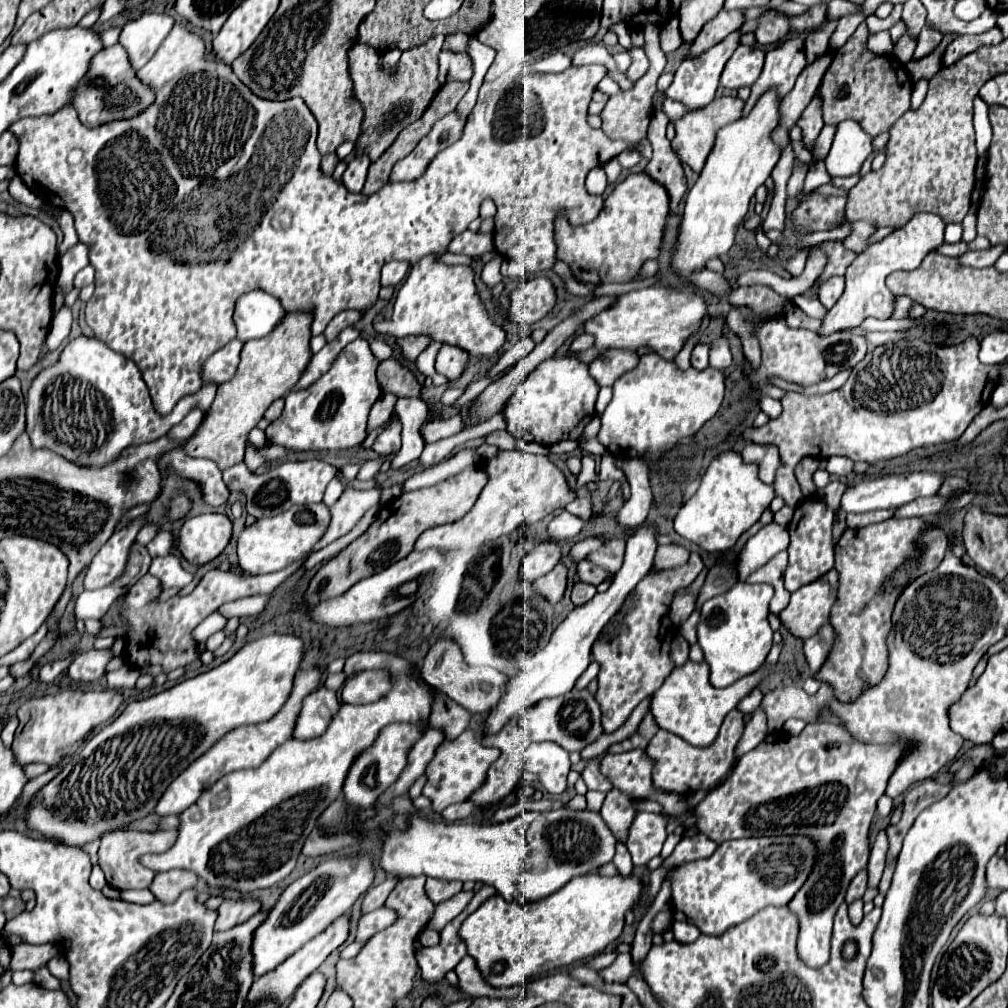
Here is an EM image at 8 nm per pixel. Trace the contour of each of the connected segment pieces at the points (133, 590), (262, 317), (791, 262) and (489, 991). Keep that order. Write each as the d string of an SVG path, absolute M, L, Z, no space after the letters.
M296 562L294 566L288 566L286 570L278 570L272 574L260 574L260 576L245 576L237 571L222 571L216 568L216 570L210 570L188 596L172 596L170 600L162 604L154 602L156 596L160 594L160 582L152 574L144 574L134 586L130 586L126 600L124 600L124 610L122 610L122 616L128 620L132 628L130 642L132 638L136 640L132 648L134 654L128 652L128 664L138 666L138 668L144 666L146 662L162 664L166 672L190 664L192 660L198 658L196 642L190 636L190 632L198 626L198 622L202 622L210 612L214 612L220 604L228 600L236 600L242 596L254 596L254 594L272 594L274 588L282 584L300 566L302 562Z
M250 292L238 298L234 310L234 322L238 328L238 340L248 342L252 338L268 336L286 316L280 300L266 292Z
M802 251L797 253L795 256L791 257L788 259L785 269L793 276L796 278L798 274L801 274L807 260L807 252Z
M464 956L454 970L456 970L456 974L458 974L458 980L460 980L462 990L464 990L470 998L478 998L478 996L502 996L502 998L508 998L508 996L518 994L516 988L502 988L502 990L492 988L492 986L482 978L482 972L478 970L476 960L474 960L472 956Z

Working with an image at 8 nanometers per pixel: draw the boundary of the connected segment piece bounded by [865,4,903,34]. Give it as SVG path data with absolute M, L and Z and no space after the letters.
M896 4L892 14L888 18L878 18L878 16L868 16L865 19L865 23L868 24L868 30L874 34L874 32L880 32L880 30L890 30L890 26L894 26L896 22L901 20L903 5Z

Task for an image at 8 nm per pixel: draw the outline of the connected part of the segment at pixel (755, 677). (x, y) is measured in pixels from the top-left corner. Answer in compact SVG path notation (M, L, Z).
M686 662L680 668L674 668L666 682L654 692L650 712L654 714L660 728L678 734L692 746L710 746L714 738L718 736L718 730L730 710L738 706L738 702L748 696L754 688L758 688L764 680L780 672L780 664L762 664L756 672L740 678L738 682L726 686L726 688L714 688L710 684L710 666L706 662Z

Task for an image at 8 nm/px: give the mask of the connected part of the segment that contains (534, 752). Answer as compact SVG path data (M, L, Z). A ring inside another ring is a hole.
M532 742L524 752L524 768L536 774L550 794L560 794L570 772L570 752L556 742Z

